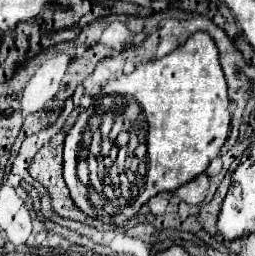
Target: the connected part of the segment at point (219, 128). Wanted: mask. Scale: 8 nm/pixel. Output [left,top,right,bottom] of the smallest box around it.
[122,31,230,213]

